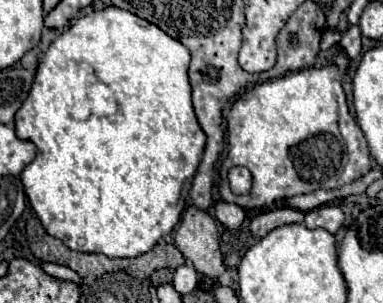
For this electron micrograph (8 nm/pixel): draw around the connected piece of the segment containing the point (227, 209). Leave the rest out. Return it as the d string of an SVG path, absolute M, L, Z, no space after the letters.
M220 201L214 207L214 216L229 231L236 231L246 219L245 211L231 203Z

